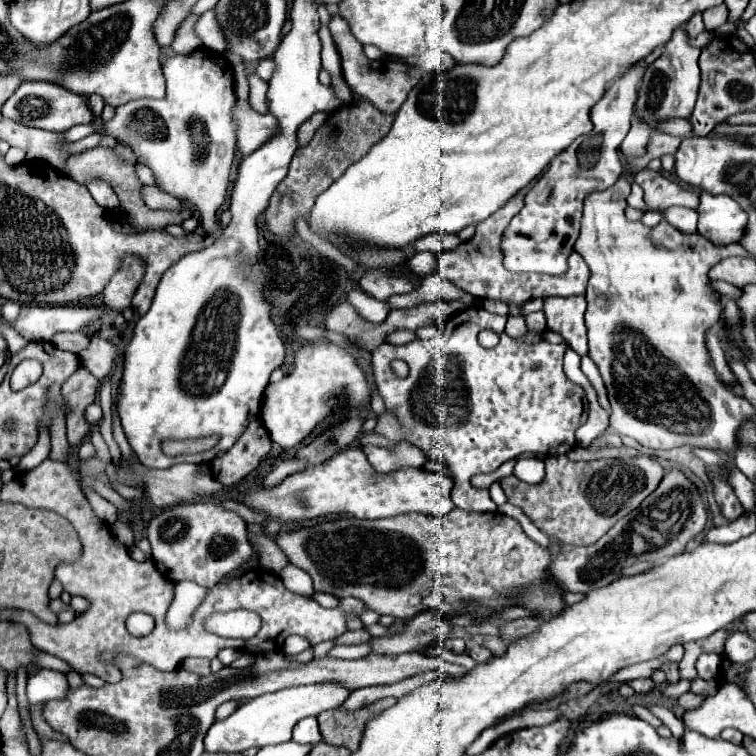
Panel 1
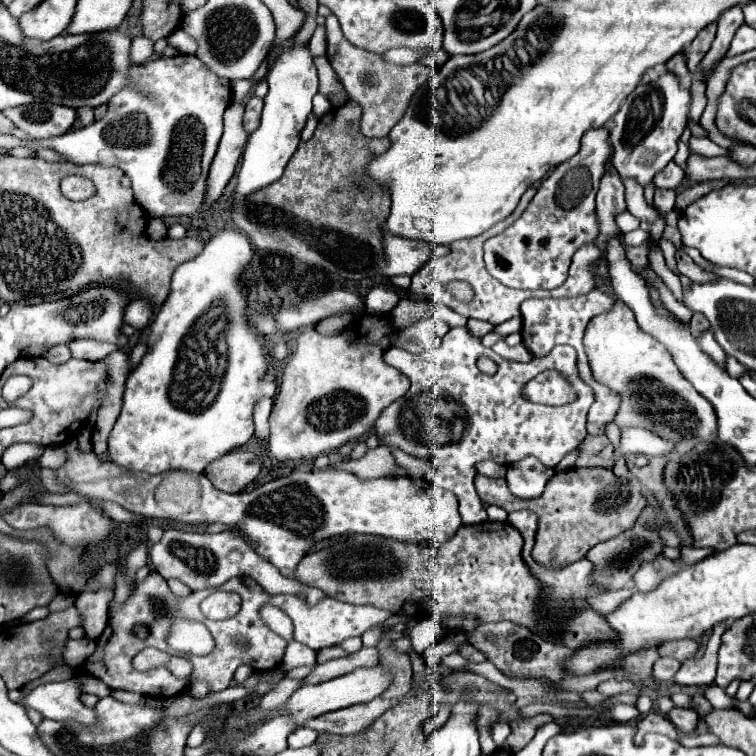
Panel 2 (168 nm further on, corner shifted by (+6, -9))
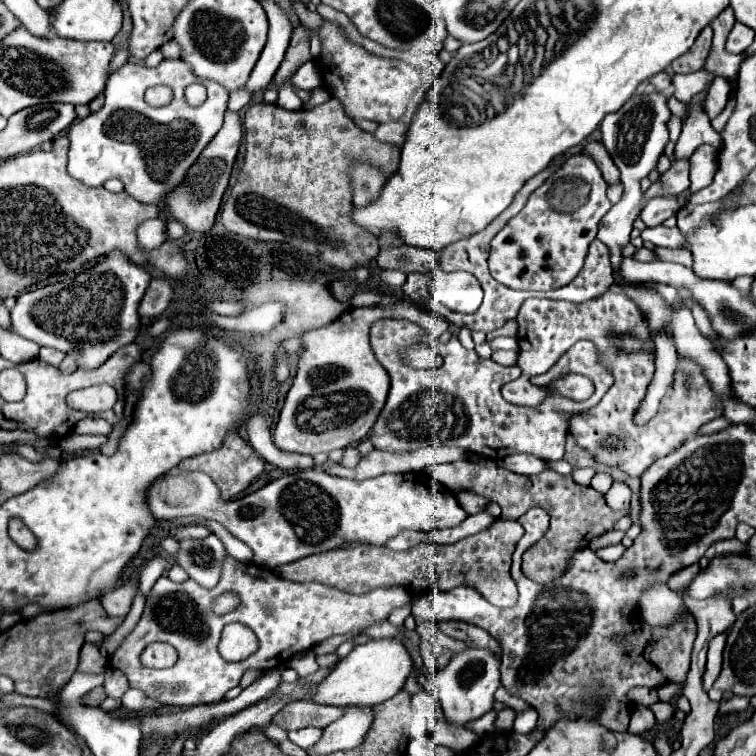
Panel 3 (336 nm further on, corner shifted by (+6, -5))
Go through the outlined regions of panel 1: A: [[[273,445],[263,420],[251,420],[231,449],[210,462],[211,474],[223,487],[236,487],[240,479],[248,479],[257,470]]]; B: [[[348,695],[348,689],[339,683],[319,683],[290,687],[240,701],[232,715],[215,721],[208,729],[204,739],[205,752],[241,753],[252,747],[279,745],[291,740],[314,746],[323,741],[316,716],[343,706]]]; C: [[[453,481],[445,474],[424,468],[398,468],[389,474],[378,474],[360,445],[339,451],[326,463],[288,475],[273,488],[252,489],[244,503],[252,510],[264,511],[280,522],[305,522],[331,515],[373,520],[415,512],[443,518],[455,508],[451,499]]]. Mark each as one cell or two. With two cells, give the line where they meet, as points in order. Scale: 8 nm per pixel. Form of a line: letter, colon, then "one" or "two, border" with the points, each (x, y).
A: one
B: two, border (315, 716), (311, 715), (302, 718), (292, 728), (292, 739)
C: one

